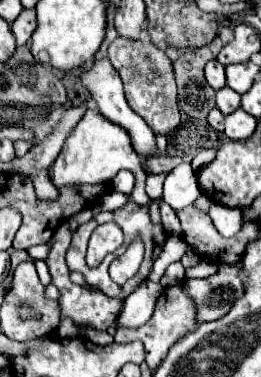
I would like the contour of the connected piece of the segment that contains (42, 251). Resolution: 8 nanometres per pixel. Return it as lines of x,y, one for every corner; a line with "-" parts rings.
52,239
46,243
41,245
32,246
30,249
27,250
29,256
31,259
39,259
39,260
45,260
47,257
50,248
52,246

